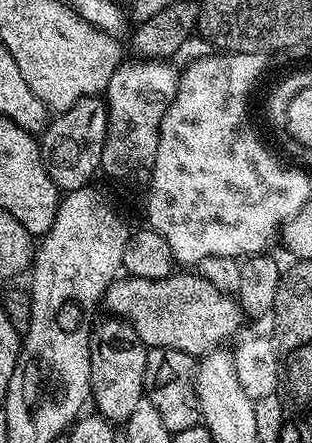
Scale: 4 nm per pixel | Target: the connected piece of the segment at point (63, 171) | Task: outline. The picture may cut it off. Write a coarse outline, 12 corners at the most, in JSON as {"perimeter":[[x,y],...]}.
{"perimeter":[[88,96],[41,133],[60,193],[88,187],[103,163],[107,105]]}

